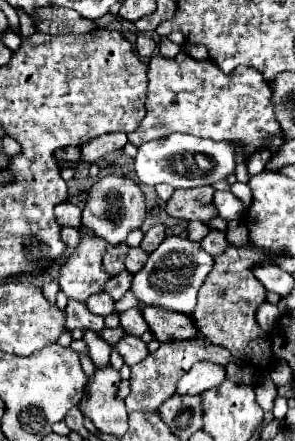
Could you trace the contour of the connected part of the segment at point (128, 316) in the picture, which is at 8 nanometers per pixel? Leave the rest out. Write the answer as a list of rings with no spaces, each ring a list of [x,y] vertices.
[[[132,307],[132,309],[124,311],[124,313],[120,315],[120,325],[124,327],[126,333],[138,335],[138,337],[140,337],[144,331],[148,331],[148,325],[146,325],[146,321],[144,321],[144,317],[142,317],[142,307]]]

